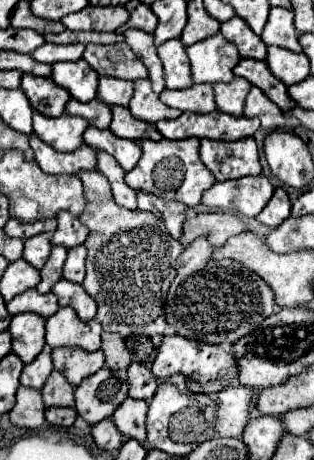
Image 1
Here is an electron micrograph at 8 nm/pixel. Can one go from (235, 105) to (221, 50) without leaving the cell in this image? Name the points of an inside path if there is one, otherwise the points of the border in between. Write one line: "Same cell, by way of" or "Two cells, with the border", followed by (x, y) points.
Two cells, with the border (212, 85), (219, 82), (229, 83), (230, 81), (232, 81), (232, 79), (234, 79), (235, 76)

